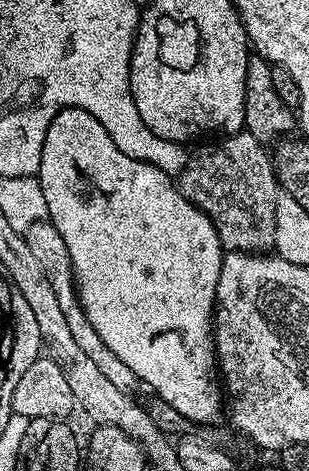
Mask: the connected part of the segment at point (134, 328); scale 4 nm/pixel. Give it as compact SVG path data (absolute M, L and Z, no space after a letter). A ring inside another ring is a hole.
M65 108L56 114L56 118L52 118L44 134L44 150L40 158L37 178L40 182L40 190L44 190L47 217L50 223L56 226L60 238L64 240L66 259L76 281L76 292L78 288L78 296L82 299L80 307L86 321L93 326L94 332L100 334L100 342L104 342L104 346L108 346L108 350L112 350L112 354L116 354L116 358L120 358L120 362L124 362L124 366L128 366L132 374L136 374L138 381L143 385L147 384L153 395L164 399L177 413L182 414L195 426L213 425L213 420L224 412L224 388L220 383L218 357L214 351L214 299L216 282L220 278L222 269L224 249L214 223L195 204L188 202L188 198L184 198L171 173L162 172L148 162L128 158L128 154L124 154L124 150L120 150L120 146L116 146L116 142L108 138L108 130L104 130L104 126L100 126L100 122L96 122L96 118L88 114L88 110Z

